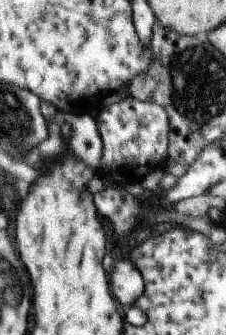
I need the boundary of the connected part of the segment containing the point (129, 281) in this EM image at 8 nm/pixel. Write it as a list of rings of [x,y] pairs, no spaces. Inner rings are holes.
[[[123,260],[115,264],[113,270],[113,294],[121,300],[123,308],[133,305],[144,296],[146,287],[141,272],[130,260]]]

